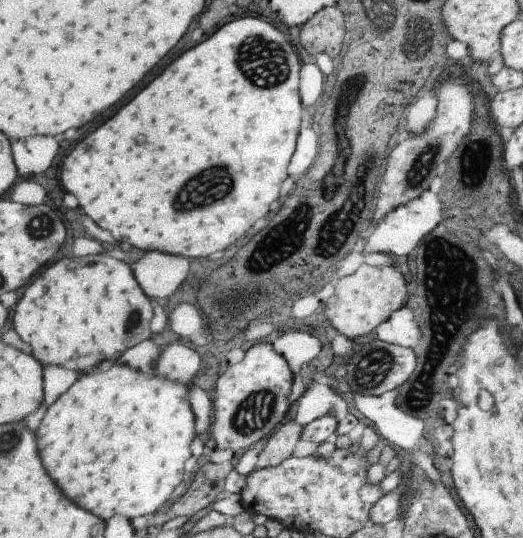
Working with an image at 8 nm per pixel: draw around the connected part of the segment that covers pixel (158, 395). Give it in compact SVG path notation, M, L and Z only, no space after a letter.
M114 364L108 370L102 370L98 374L90 372L90 376L84 376L83 374L74 386L71 386L50 406L44 420L41 422L42 426L38 429L38 432L40 432L40 452L44 452L44 464L48 464L48 472L52 472L52 478L56 480L56 484L60 484L60 488L64 488L66 496L76 500L76 504L84 504L84 508L88 508L90 512L96 512L96 516L100 516L102 520L110 520L116 514L126 516L133 522L136 522L136 518L138 518L138 522L143 521L150 514L154 517L154 512L157 512L162 504L166 504L170 500L170 496L174 494L174 490L182 484L182 480L184 480L187 473L184 464L193 455L190 446L192 446L192 438L194 438L196 418L194 418L194 412L188 404L188 392L190 392L190 388L184 386L184 384L162 380L162 378L156 378L156 376L146 378L142 372L130 370L124 364Z

